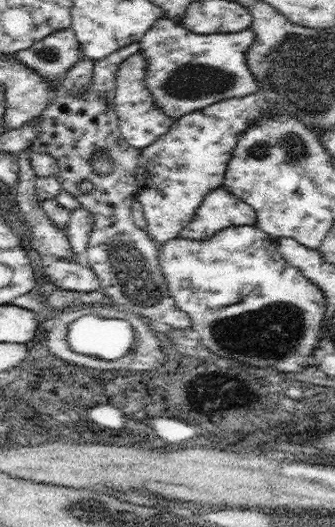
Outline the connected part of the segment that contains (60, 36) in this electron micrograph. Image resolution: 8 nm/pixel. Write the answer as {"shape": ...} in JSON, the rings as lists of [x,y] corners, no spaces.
{"shape":[[[71,28],[52,32],[25,50],[16,52],[18,59],[38,72],[59,92],[68,70],[79,62],[84,53]]]}

